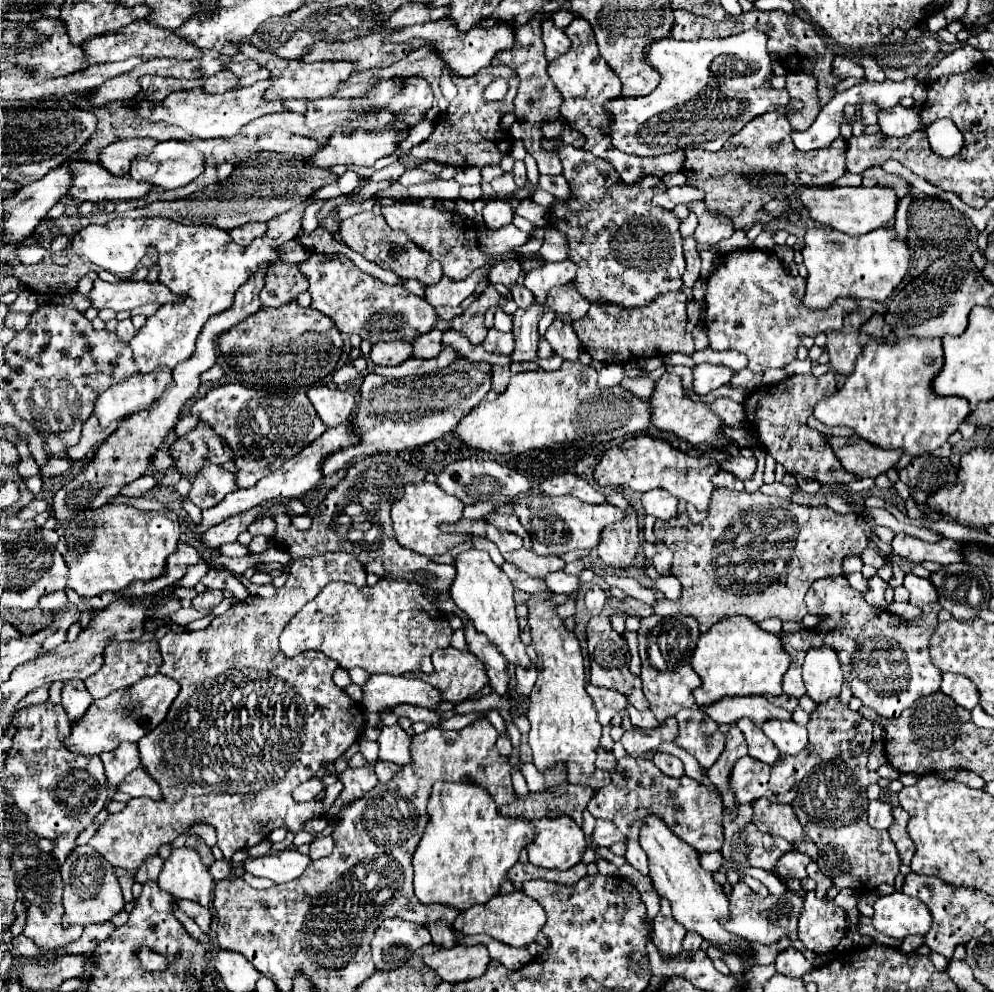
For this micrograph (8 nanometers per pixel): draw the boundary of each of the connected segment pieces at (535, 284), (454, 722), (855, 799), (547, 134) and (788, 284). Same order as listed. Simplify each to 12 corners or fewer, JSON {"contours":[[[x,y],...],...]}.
{"contours":[[[572,260],[548,262],[530,270],[524,286],[546,306],[554,286],[572,282]],[[464,714],[444,720],[440,728],[458,730],[478,720],[480,714]],[[866,756],[826,762],[792,802],[838,890],[894,884],[900,854],[866,822]],[[544,122],[545,138],[558,139],[563,125],[558,122]],[[774,252],[724,256],[706,290],[712,350],[784,368],[802,336],[858,308],[802,304]]]}

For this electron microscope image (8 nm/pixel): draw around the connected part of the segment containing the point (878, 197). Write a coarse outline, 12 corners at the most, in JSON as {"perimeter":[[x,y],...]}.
{"perimeter":[[888,186],[802,188],[810,218],[848,236],[884,228]]}

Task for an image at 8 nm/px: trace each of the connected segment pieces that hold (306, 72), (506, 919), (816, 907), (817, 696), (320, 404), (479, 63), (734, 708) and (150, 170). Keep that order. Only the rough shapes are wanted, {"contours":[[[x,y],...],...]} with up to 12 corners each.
{"contours":[[[247,42],[239,52],[270,70],[266,100],[334,96],[352,62],[284,60]],[[528,894],[492,896],[462,910],[452,926],[528,946],[544,926]],[[808,892],[798,936],[834,952],[848,930],[846,910]],[[810,648],[802,664],[808,696],[828,702],[844,682],[836,650]],[[318,386],[308,390],[328,428],[346,422],[356,406],[352,394]],[[452,18],[396,30],[424,38],[454,74],[472,76],[514,46],[512,22],[460,32]],[[726,696],[704,712],[718,724],[750,718],[762,726],[792,714],[766,696]],[[184,140],[136,158],[134,180],[180,188],[204,172],[204,154]]]}

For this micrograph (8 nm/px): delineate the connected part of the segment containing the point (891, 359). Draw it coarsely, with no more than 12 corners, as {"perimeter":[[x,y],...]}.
{"perimeter":[[876,336],[814,416],[922,456],[970,414],[942,338]]}

